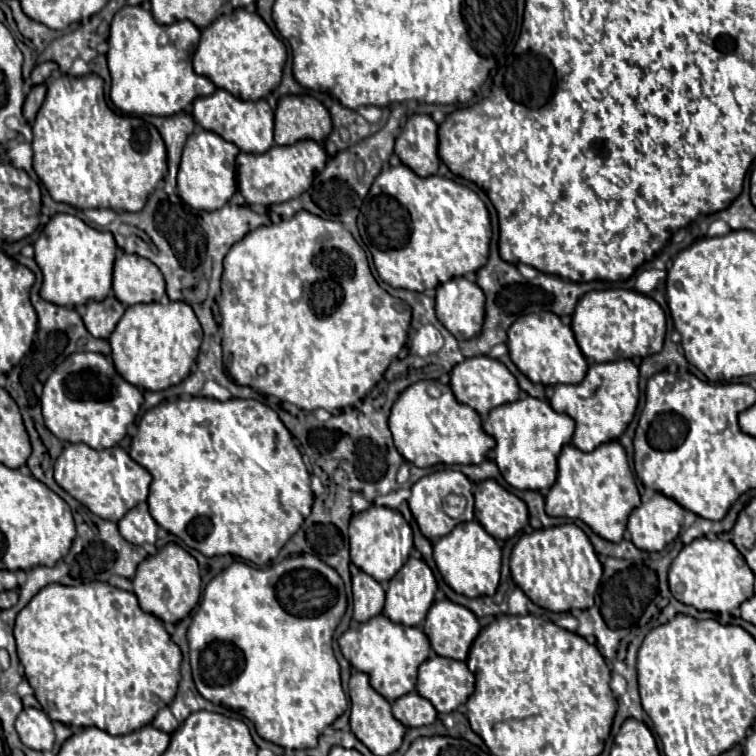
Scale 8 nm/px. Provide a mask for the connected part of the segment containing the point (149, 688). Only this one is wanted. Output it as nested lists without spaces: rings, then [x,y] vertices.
[[[83,583],[79,587],[47,585],[17,615],[13,635],[25,677],[49,719],[69,727],[99,727],[109,735],[125,735],[149,725],[157,711],[167,707],[181,679],[181,651],[171,641],[163,623],[143,613],[137,597],[105,583]]]

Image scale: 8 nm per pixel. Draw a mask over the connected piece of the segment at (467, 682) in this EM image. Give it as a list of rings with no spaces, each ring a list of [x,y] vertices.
[[[429,657],[419,665],[417,693],[431,701],[439,713],[451,713],[473,693],[475,675],[463,661]]]

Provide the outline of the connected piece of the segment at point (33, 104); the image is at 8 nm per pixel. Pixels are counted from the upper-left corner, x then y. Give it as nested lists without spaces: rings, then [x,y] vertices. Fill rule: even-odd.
[[[45,83],[35,85],[35,87],[29,91],[29,95],[27,95],[27,99],[25,99],[25,105],[23,105],[23,115],[25,115],[27,121],[33,121],[33,119],[35,119],[35,115],[37,115],[37,111],[39,111],[41,103],[43,103],[43,99],[45,99],[45,91],[47,91]]]

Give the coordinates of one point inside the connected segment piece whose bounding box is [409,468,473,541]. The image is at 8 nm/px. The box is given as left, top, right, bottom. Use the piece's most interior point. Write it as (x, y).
(426, 503)

